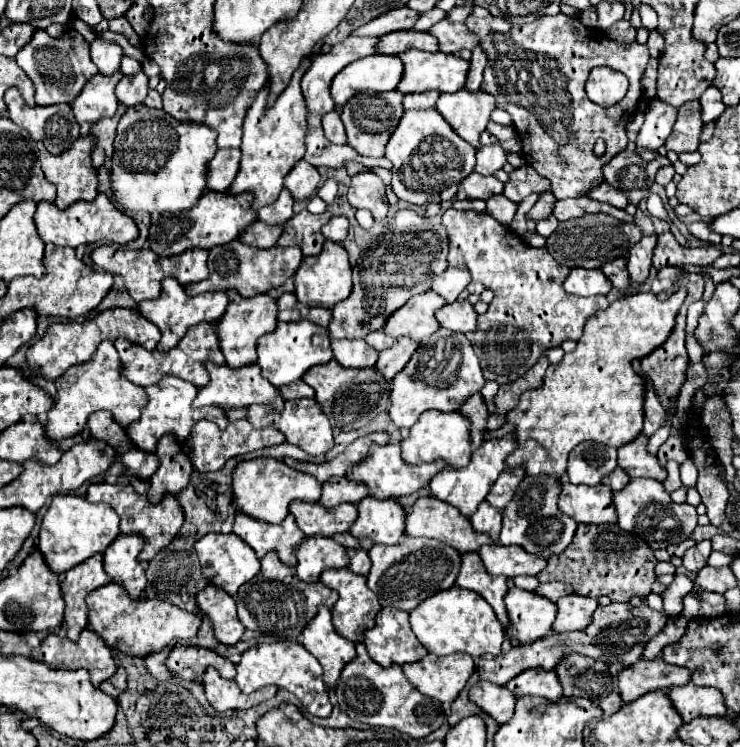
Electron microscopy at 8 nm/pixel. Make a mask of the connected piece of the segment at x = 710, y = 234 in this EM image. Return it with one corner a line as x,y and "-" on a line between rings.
692,222
690,226
688,226
688,230
696,236
696,238
700,238
700,240
704,240
704,242
710,242
710,244
714,244
714,246
718,246
720,244
720,234
718,232
714,232
712,228
710,228
710,224
708,222

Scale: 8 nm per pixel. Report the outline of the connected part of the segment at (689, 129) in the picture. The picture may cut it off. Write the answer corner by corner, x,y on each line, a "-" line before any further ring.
698,100
682,104
678,108
678,120
672,128
672,134
666,138
666,150
674,152
692,152
700,146
700,134
702,134
704,122
702,122
702,106

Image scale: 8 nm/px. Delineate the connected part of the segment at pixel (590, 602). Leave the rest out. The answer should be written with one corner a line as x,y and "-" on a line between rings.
562,596
558,604
558,616
552,624
554,632
574,632
584,630
592,622
592,614
598,608
598,600
584,596

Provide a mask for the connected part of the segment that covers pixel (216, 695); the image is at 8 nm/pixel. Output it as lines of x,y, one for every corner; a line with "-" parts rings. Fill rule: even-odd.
208,668
206,674
206,698
212,704
214,710
224,712
224,710
248,710
260,702
270,700
278,688
266,686
260,688
254,694
244,694
234,680
222,678
214,668

